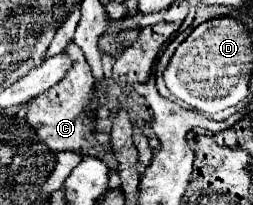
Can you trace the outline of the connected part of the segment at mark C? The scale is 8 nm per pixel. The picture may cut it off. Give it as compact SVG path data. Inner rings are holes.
M74 42L66 48L66 54L74 60L74 68L56 86L52 86L44 94L30 100L26 120L36 130L40 140L50 146L50 150L54 150L54 152L70 150L70 152L80 152L82 156L96 156L96 158L104 160L104 164L110 168L110 172L116 172L118 162L116 162L112 144L110 142L100 144L96 140L94 118L88 118L88 112L86 112L88 102L92 98L92 92L96 88L96 80L90 72L90 66L86 64L86 58L84 58L82 50Z

